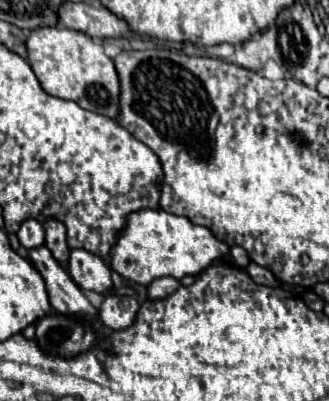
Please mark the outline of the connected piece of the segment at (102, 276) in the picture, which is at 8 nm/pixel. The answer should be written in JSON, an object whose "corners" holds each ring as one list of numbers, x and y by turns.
{"corners":[[84,249,70,251,68,273,74,283,86,291,96,291,104,295,114,287,112,269,98,255,86,253]]}

